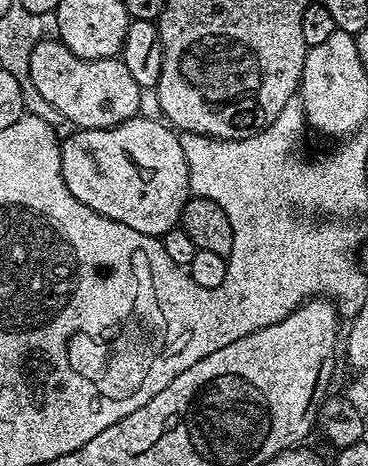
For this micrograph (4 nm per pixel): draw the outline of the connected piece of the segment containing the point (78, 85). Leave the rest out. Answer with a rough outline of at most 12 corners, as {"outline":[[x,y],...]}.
{"outline":[[47,36],[38,92],[81,130],[139,114],[122,57],[85,60]]}

